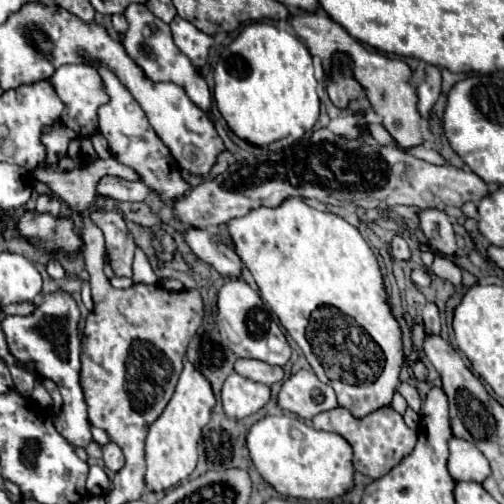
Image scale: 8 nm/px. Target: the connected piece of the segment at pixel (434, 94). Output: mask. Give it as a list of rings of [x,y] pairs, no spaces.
[[[428,65],[424,71],[424,81],[418,85],[418,111],[424,119],[428,119],[430,109],[434,107],[440,95],[440,71],[434,65]]]

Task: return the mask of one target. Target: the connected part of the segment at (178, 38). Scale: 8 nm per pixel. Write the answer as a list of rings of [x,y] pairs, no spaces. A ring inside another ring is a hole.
[[[174,17],[174,21],[170,23],[170,31],[174,37],[176,47],[190,57],[190,61],[200,69],[206,63],[206,51],[210,51],[214,39],[206,33],[202,33],[200,29],[196,29],[192,23],[188,23],[182,17]]]

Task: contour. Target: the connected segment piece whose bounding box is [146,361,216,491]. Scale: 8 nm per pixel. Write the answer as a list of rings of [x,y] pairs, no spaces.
[[[184,361],[176,391],[162,411],[162,415],[150,425],[146,439],[146,485],[150,491],[166,491],[178,485],[182,479],[190,477],[196,467],[196,443],[200,439],[202,427],[210,421],[216,397],[212,393],[210,381],[190,363]]]

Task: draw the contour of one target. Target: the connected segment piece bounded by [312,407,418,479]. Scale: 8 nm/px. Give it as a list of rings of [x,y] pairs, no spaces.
[[[336,407],[336,409],[316,415],[312,419],[312,425],[320,431],[330,431],[330,433],[342,435],[354,451],[354,459],[352,459],[354,469],[370,479],[380,479],[392,467],[396,467],[404,457],[408,457],[412,453],[412,449],[416,447],[416,439],[418,439],[416,431],[408,429],[402,415],[396,413],[392,407],[382,407],[364,419],[354,419],[348,413],[348,409]]]

